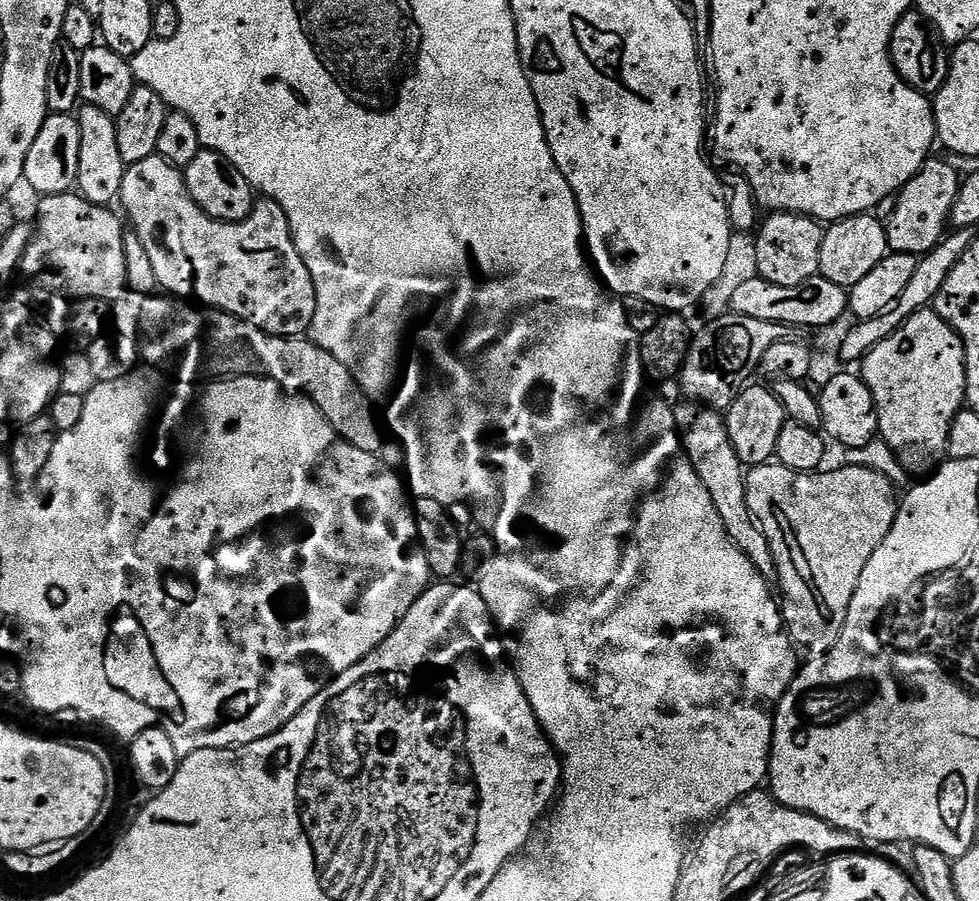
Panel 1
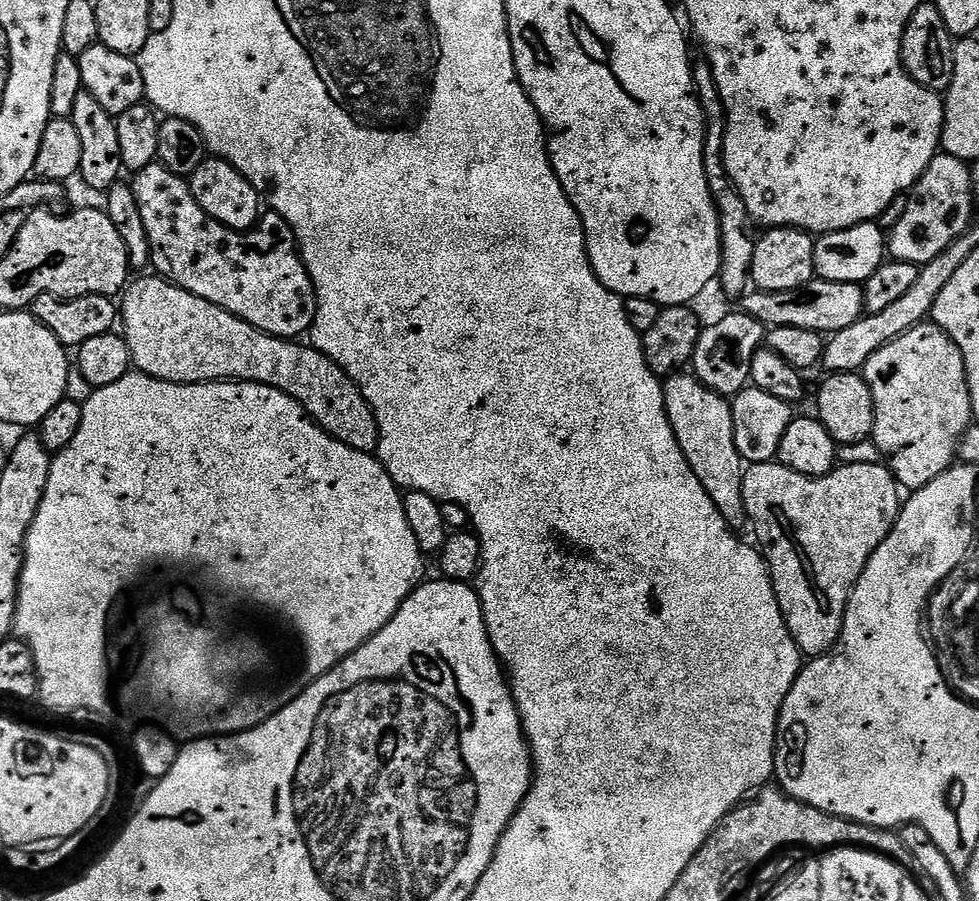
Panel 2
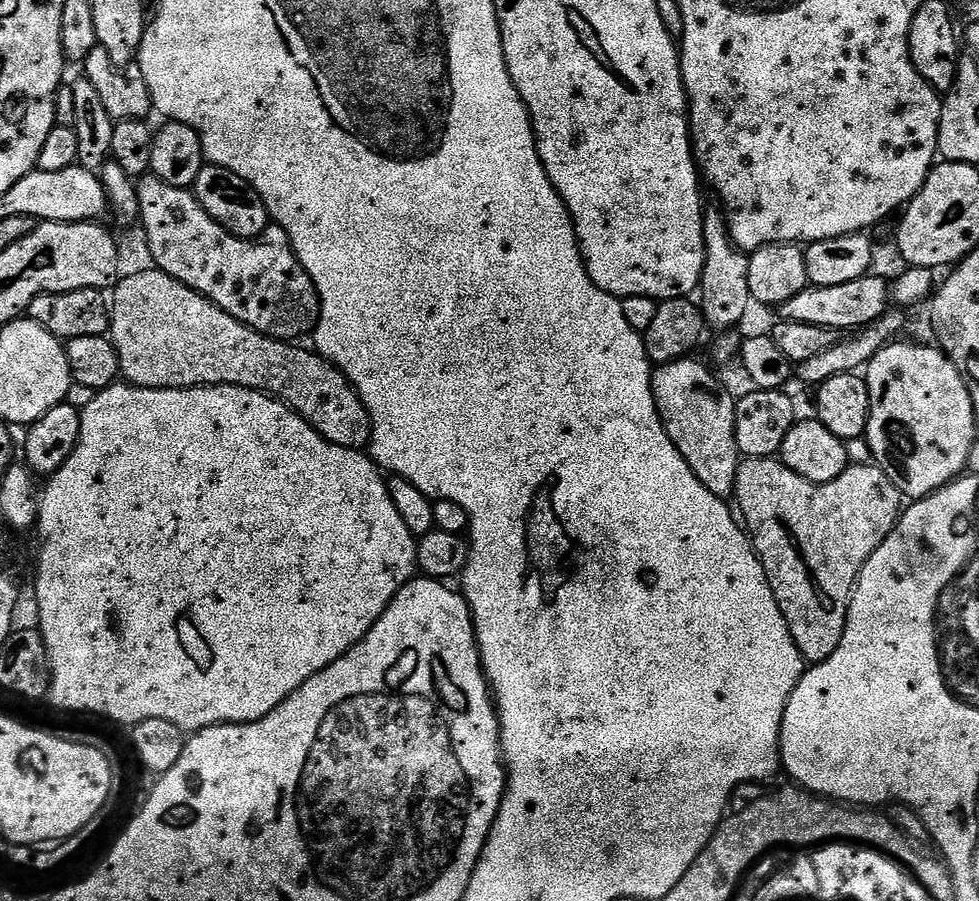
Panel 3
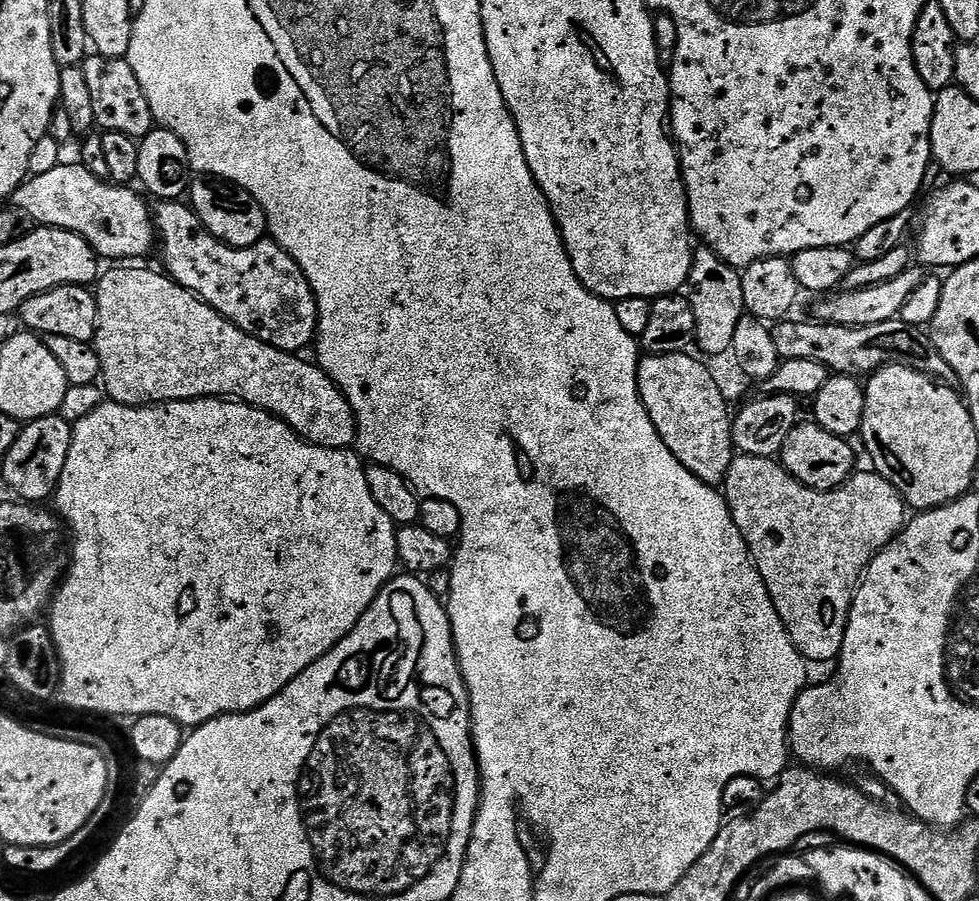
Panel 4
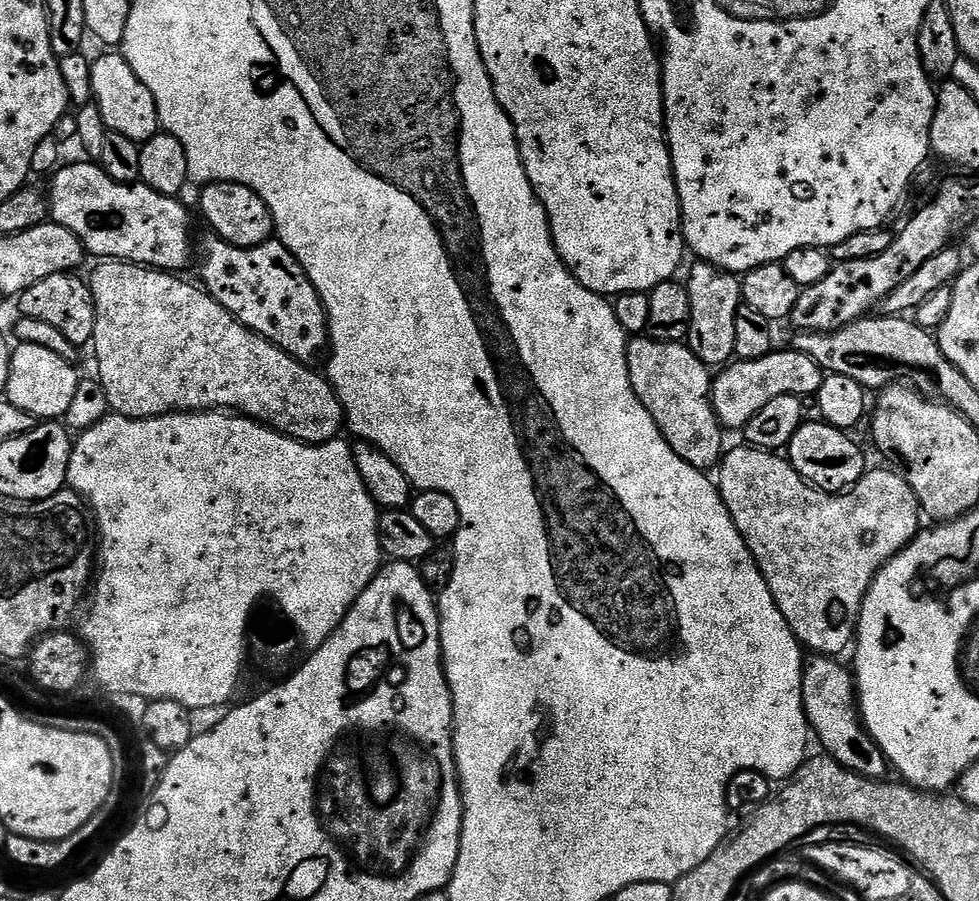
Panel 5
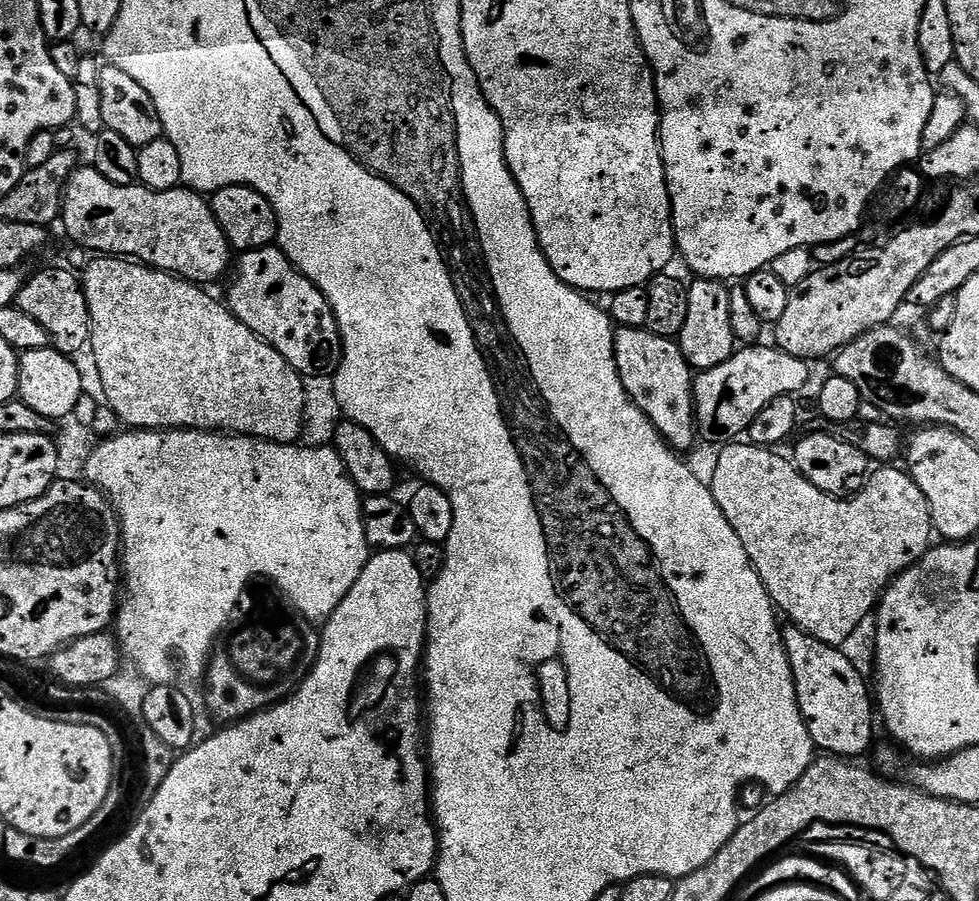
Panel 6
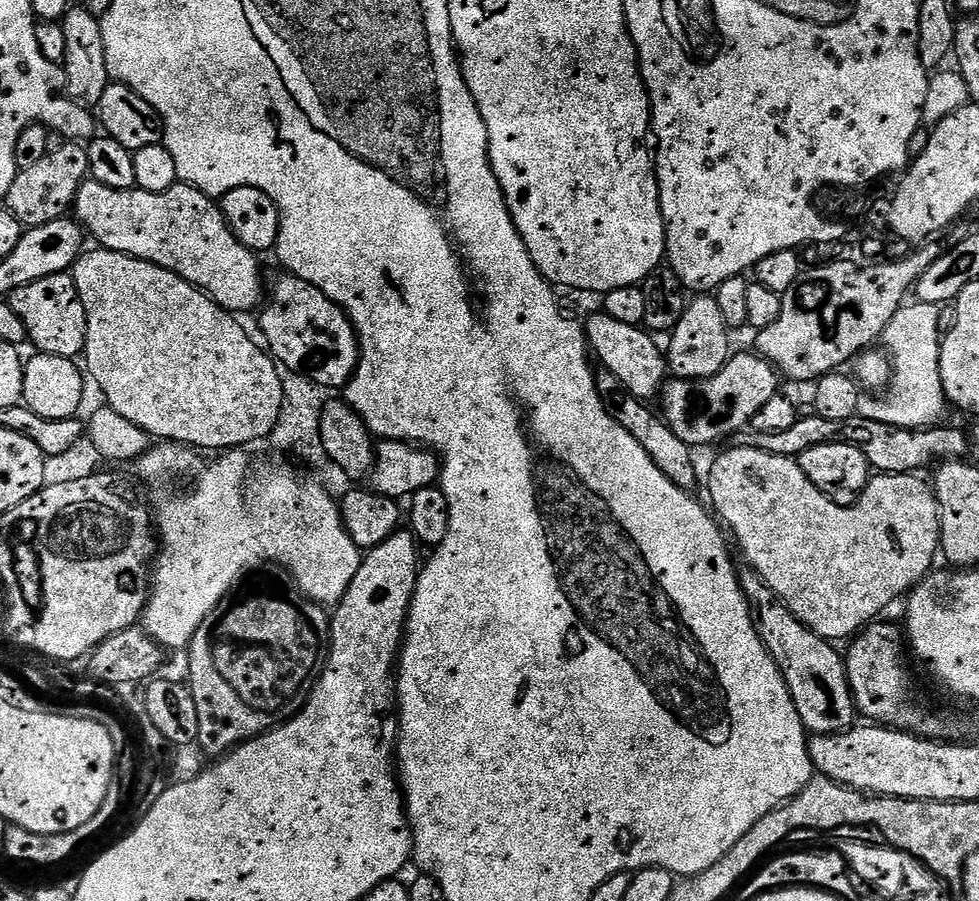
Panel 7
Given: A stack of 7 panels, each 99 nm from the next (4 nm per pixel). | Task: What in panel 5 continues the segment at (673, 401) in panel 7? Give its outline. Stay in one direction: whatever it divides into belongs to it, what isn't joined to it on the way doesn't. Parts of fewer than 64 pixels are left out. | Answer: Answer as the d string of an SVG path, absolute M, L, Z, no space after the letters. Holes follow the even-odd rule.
M773 350L762 358L736 360L721 367L715 373L712 382L712 405L717 418L720 419L721 428L743 430L750 422L750 418L754 418L754 414L758 414L758 410L766 406L766 402L774 402L774 398L815 397L825 375L824 369L818 366L818 362L814 362L814 358L806 358L806 354L798 354L791 350L785 352Z

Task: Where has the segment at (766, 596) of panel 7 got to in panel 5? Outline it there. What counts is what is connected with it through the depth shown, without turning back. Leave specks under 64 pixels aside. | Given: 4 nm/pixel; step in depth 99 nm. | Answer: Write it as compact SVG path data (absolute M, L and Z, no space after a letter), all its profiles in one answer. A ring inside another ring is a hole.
M813 655L804 665L804 714L808 718L809 729L820 739L823 751L834 757L842 766L846 766L852 772L856 772L871 780L885 781L889 776L890 768L884 756L883 750L876 745L874 738L868 729L864 727L860 719L860 710L856 699L856 682L851 671L848 672L840 665L839 659L830 656Z

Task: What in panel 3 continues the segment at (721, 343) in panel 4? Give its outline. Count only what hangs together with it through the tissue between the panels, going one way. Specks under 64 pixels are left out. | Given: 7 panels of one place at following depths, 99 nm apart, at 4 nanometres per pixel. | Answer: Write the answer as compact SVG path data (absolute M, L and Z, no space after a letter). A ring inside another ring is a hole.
M716 202L709 203L704 209L704 245L706 262L698 289L699 295L704 295L704 300L702 299L704 319L709 329L735 329L737 327L735 324L747 314L748 304L753 303L748 277L749 253L741 252L733 242L732 236L728 233L728 220L724 216L724 209Z

